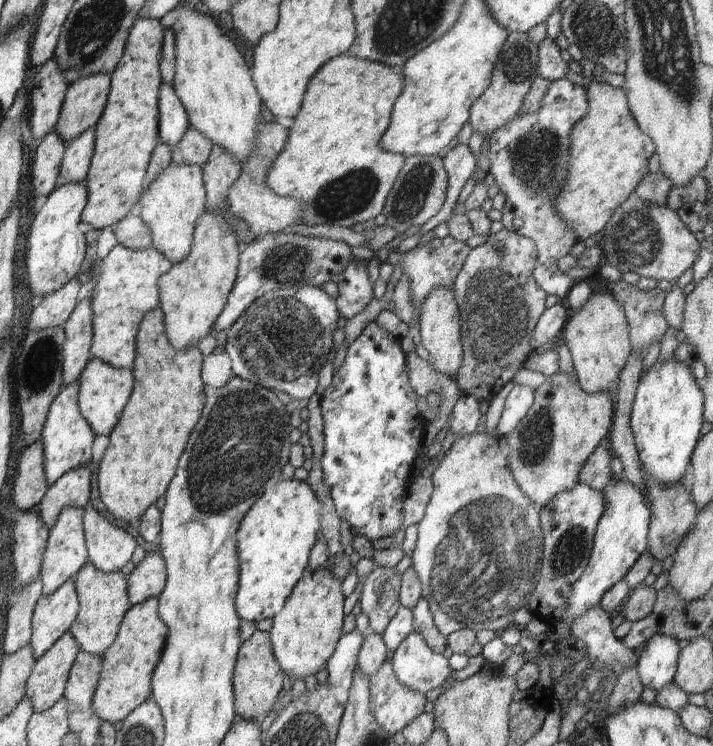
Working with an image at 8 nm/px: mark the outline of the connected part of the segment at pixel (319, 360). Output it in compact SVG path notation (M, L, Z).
M296 285L292 288L276 289L270 292L265 292L260 298L252 301L248 308L244 309L242 316L236 320L232 326L226 329L226 344L222 350L228 354L231 362L232 373L236 377L240 377L245 381L252 380L267 389L275 390L276 392L288 392L297 400L309 399L312 394L316 393L316 386L318 382L318 373L324 364L332 359L333 349L333 334L334 330L342 324L341 317L338 315L335 300L328 296L322 287L315 287L312 285Z

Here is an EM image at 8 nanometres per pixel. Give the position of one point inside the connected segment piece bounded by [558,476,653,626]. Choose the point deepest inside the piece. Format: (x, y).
(621, 534)

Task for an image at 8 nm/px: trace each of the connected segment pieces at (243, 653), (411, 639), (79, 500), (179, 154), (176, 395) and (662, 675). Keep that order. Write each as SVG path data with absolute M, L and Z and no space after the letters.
M254 631L254 634L240 645L237 661L233 670L233 693L235 711L241 719L261 722L272 710L276 698L283 690L282 680L285 676L273 653L268 631Z
M416 629L394 651L391 665L402 684L423 695L440 686L452 672L448 659L433 651Z
M80 467L63 474L37 504L40 518L49 532L54 528L58 515L64 507L83 509L88 505L91 470Z
M190 126L181 141L172 148L172 160L177 165L186 163L202 166L208 160L212 145L211 140Z
M160 307L143 314L136 333L136 358L131 368L134 386L124 410L119 414L116 426L109 432L110 443L98 466L100 498L116 518L133 522L134 518L140 518L150 505L154 505L160 496L166 494L167 486L175 477L178 458L204 408L202 363L203 355L198 352L196 344L192 343L184 350L172 346Z
M664 633L651 636L637 660L637 671L644 688L659 691L673 681L681 646Z

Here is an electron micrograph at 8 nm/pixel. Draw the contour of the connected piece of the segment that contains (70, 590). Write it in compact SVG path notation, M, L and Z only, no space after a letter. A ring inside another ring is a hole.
M68 579L56 592L48 596L42 595L37 600L29 640L29 647L36 660L69 631L79 608L78 595L72 579Z

